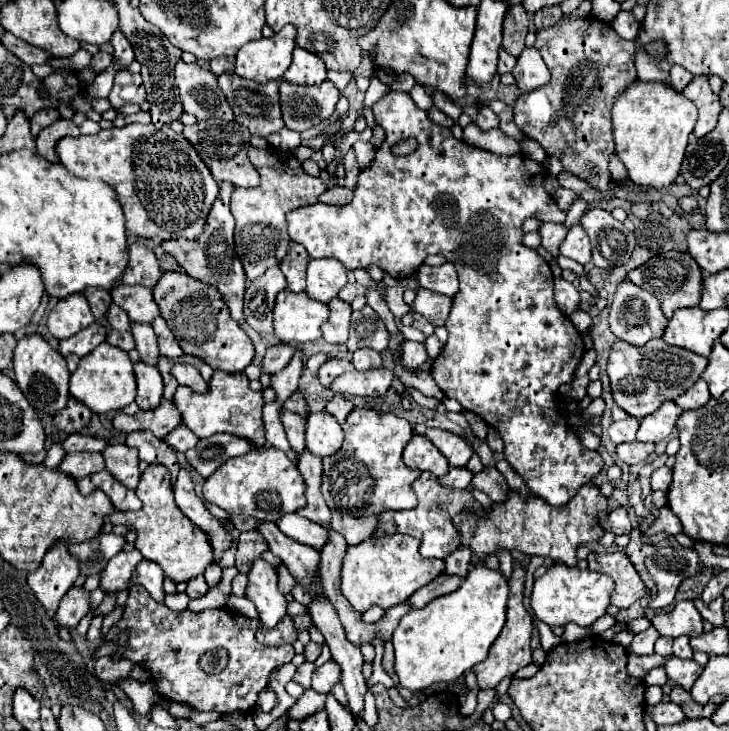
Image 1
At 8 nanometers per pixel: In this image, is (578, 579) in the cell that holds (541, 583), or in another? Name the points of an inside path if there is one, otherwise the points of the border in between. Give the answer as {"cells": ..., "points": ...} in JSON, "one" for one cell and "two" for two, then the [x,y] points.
{"cells":"one","points":[[556,578]]}

